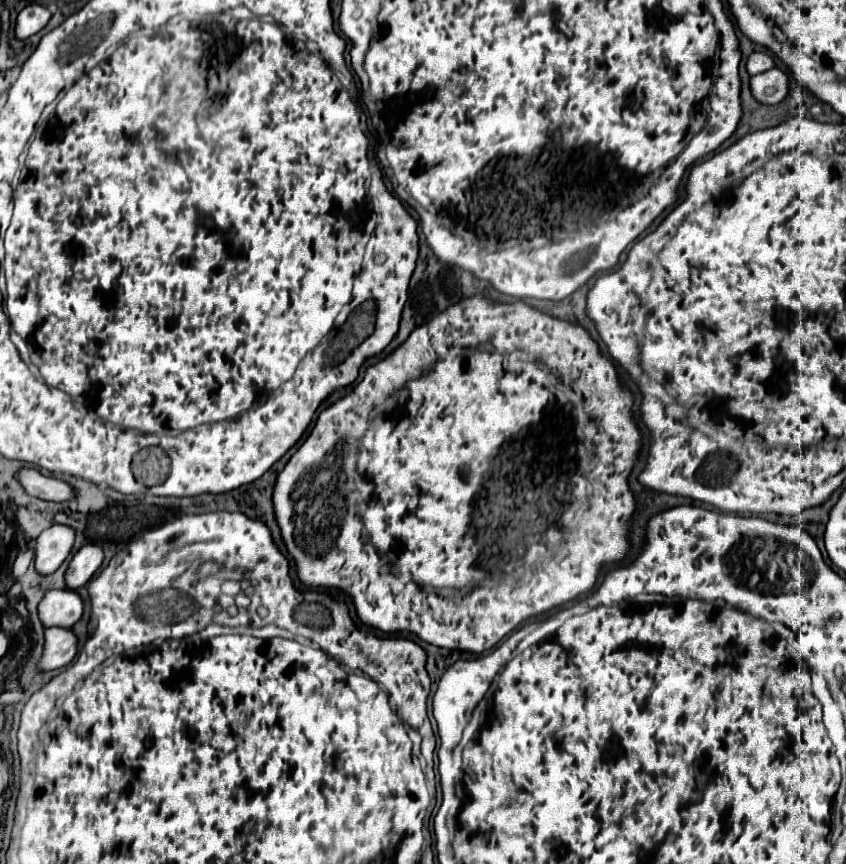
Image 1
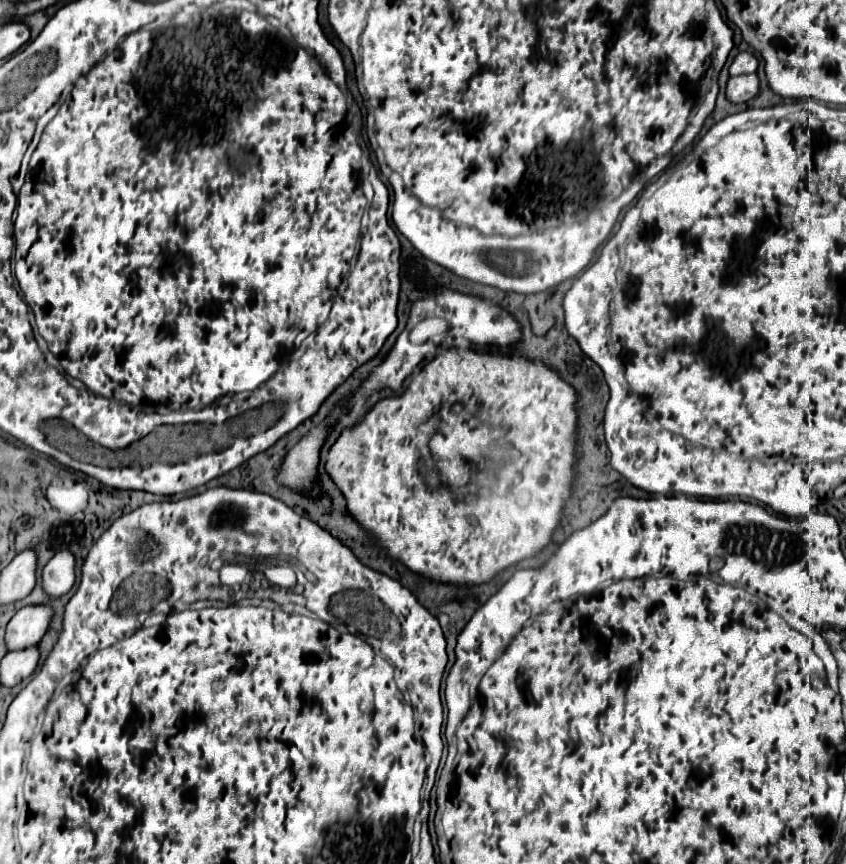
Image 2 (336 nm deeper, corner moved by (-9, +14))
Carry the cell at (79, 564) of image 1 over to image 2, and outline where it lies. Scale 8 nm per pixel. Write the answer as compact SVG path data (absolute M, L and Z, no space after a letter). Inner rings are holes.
M69 550L57 552L43 568L41 572L41 584L43 592L51 598L59 598L71 590L75 584L75 558Z

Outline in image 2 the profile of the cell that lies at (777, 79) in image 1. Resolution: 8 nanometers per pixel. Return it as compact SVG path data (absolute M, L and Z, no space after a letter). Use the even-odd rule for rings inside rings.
M745 74L745 76L735 76L727 80L725 98L733 104L741 104L741 102L749 102L757 92L759 92L757 74Z

